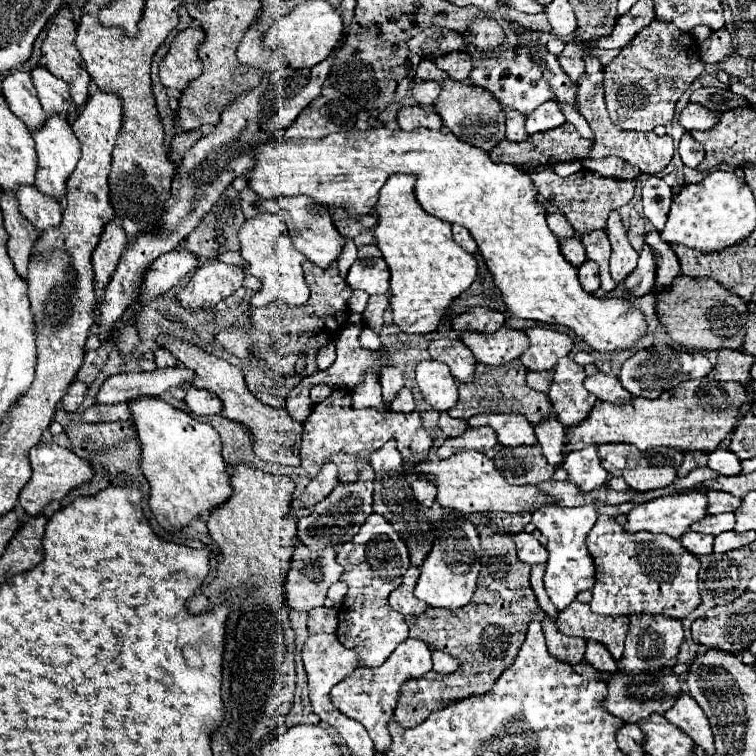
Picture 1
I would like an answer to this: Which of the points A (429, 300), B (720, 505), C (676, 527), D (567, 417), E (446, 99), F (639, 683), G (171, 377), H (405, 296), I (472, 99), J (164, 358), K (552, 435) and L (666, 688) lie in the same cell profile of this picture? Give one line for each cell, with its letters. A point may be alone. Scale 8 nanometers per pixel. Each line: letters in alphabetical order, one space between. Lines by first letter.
A H
B
C
D
E I
F L
G
J
K

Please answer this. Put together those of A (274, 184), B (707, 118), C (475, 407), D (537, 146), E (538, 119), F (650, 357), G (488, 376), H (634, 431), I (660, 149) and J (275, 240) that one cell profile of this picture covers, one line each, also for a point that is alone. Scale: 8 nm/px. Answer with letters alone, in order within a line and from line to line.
A
B
C G
D
E
F
H
I
J

